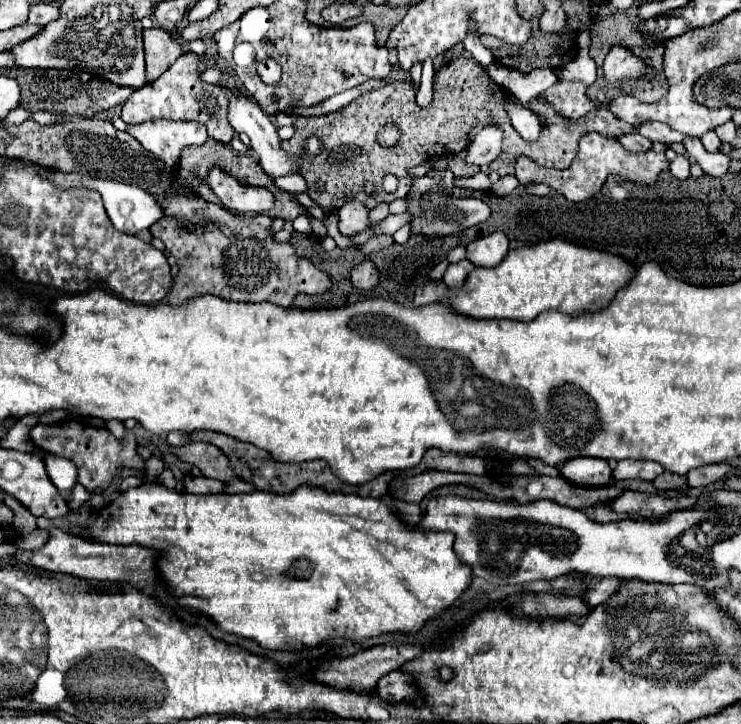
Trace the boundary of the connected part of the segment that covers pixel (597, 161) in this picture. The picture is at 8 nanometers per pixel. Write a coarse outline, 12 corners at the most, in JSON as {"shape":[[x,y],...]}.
{"shape":[[599,133],[579,139],[565,171],[519,157],[521,183],[545,183],[579,203],[609,175],[655,185],[669,169],[663,153],[629,153]]}

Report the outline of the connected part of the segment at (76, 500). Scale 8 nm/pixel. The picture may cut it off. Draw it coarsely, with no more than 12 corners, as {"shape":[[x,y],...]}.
{"shape":[[75,483],[69,499],[71,509],[79,509],[89,501],[89,493],[81,483]]}

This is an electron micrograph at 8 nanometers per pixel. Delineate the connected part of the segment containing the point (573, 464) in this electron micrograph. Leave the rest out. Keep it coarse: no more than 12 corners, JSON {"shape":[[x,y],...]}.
{"shape":[[577,457],[557,465],[567,481],[603,487],[611,481],[609,463]]}

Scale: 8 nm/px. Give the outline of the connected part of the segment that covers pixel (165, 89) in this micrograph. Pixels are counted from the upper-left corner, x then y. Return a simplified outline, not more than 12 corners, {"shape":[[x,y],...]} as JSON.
{"shape":[[181,55],[135,89],[121,119],[199,121],[231,143],[231,91],[201,79],[201,57]]}

